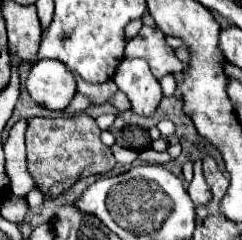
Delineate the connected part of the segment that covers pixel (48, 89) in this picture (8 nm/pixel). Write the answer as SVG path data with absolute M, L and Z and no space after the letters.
M42 59L30 67L26 89L38 105L52 111L64 111L76 95L76 79L64 63Z

